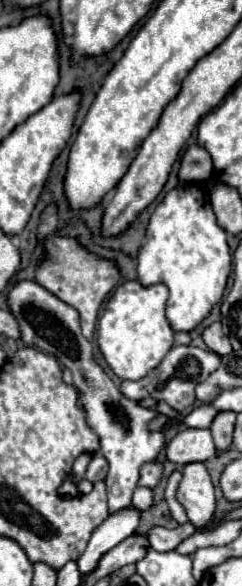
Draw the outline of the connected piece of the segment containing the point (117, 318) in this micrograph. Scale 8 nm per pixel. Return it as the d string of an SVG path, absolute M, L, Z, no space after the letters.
M125 281L119 285L109 299L105 313L98 320L96 338L101 355L105 357L107 365L113 369L113 373L119 379L143 379L151 369L159 365L159 361L167 355L167 351L173 347L173 329L165 317L165 301L169 297L169 291L165 285L153 285L143 287L139 281Z

